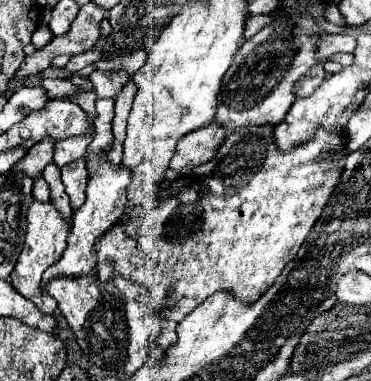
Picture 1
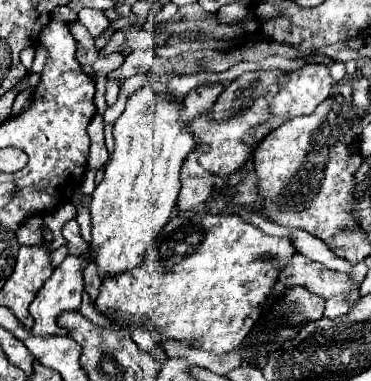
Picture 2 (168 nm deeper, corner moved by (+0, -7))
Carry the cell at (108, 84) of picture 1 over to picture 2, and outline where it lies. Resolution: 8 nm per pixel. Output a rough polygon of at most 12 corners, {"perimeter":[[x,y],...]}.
{"perimeter":[[132,50],[120,68],[108,74],[124,82],[152,68],[156,52]]}

